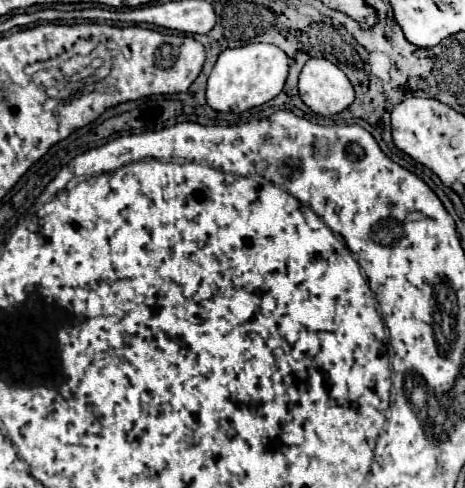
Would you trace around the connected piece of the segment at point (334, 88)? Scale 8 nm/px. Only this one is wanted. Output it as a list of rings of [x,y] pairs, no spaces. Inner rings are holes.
[[[310,59],[300,71],[302,101],[318,115],[336,115],[354,101],[354,89],[340,67],[326,59]]]

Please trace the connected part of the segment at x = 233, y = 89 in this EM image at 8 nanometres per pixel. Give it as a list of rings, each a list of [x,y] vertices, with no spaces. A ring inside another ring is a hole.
[[[250,43],[238,49],[226,49],[220,53],[206,87],[206,99],[208,105],[216,111],[232,111],[242,113],[252,107],[258,107],[270,99],[274,99],[288,77],[288,65],[290,57],[282,53],[276,45],[270,43]]]

